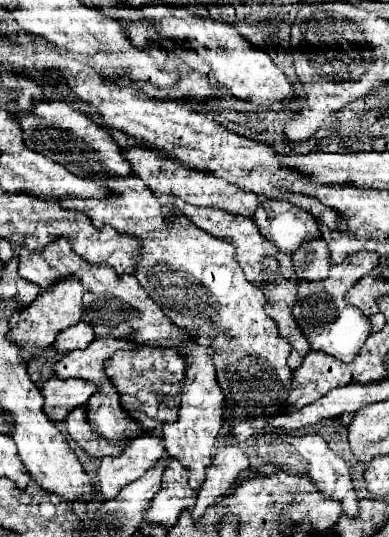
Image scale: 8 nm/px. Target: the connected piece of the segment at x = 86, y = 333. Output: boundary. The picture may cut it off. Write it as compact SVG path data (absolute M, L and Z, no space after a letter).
M79 321L75 327L69 327L67 331L63 331L63 335L59 335L59 339L55 341L55 349L57 351L85 349L93 339L95 339L93 325L87 321Z

